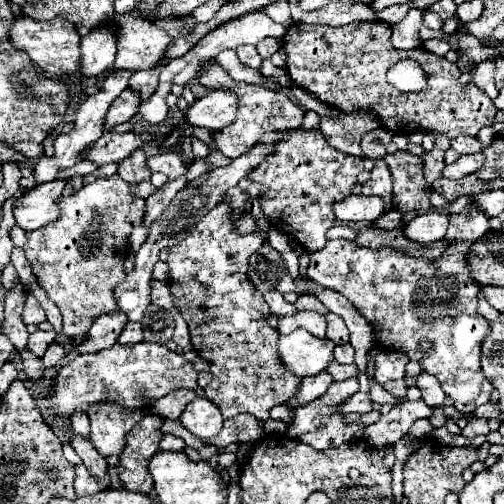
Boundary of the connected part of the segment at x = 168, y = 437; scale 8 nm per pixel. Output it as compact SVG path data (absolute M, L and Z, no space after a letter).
M165 433L163 435L163 439L161 439L161 451L183 451L183 447L185 447L185 443L183 443L183 439L181 437L177 437L177 435L171 435L171 433Z

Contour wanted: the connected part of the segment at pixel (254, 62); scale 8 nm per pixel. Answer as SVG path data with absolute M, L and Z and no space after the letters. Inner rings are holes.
M241 45L241 47L237 47L237 55L239 55L241 63L251 67L251 69L259 69L261 63L263 63L263 57L257 53L255 45Z

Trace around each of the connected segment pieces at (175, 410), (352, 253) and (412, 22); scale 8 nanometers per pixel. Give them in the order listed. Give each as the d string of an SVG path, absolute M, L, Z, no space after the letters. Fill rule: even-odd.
M175 389L175 393L169 393L167 397L161 397L155 405L153 405L153 411L159 413L161 417L167 417L167 419L179 419L183 409L195 399L195 391L191 389Z
M467 205L461 213L449 215L449 229L445 235L449 243L443 255L435 261L427 261L423 257L407 257L395 249L371 251L355 245L353 241L335 239L327 241L323 249L309 255L307 277L323 287L345 295L373 327L375 349L407 353L411 361L417 361L427 373L435 375L441 381L443 391L455 401L455 409L467 415L473 413L479 405L487 403L493 391L493 385L483 377L481 369L481 343L489 333L489 321L477 313L481 287L477 285L477 281L473 281L471 269L467 269L467 253L471 251L473 241L479 241L487 231L489 219L473 205ZM421 341L429 341L431 349L421 349Z
M411 9L397 25L393 25L391 43L397 49L417 49L421 45L419 25L423 23L423 11Z

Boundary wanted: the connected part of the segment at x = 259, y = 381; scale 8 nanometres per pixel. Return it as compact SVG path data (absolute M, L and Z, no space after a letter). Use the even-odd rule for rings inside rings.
M223 197L185 241L169 249L167 257L171 295L189 325L193 347L211 365L213 381L207 385L205 397L221 409L223 419L251 413L267 421L269 409L287 403L301 381L279 365L279 331L269 325L271 311L247 279L247 261L261 245L261 233L241 235L235 229L233 207Z

